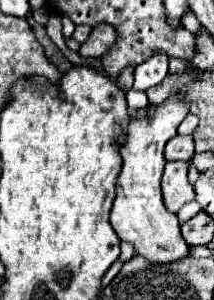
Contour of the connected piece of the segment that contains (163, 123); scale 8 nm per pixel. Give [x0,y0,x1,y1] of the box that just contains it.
[110,97,190,263]

